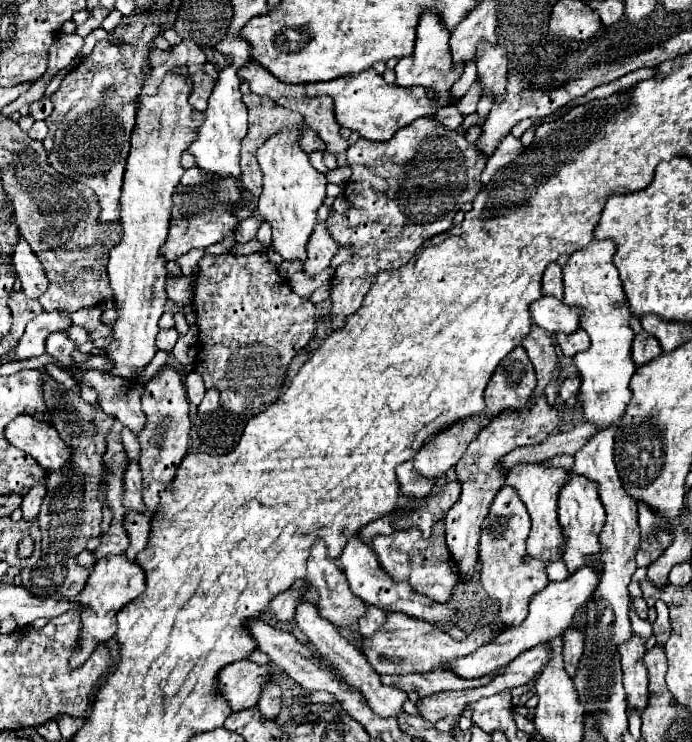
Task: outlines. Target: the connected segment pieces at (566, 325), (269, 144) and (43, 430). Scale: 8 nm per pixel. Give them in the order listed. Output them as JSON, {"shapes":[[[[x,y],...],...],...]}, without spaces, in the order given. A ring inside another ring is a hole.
{"shapes":[[[[543,296],[537,302],[533,302],[531,316],[541,328],[549,330],[551,334],[571,334],[581,328],[581,312],[577,308],[569,308],[555,296]]],[[[291,126],[291,128],[281,128],[279,132],[275,132],[273,136],[269,136],[269,140],[265,140],[265,144],[257,150],[257,162],[263,170],[263,194],[259,196],[259,216],[271,224],[273,228],[273,248],[275,252],[279,252],[285,260],[293,260],[299,258],[301,262],[305,262],[305,246],[307,240],[317,224],[317,210],[323,204],[325,198],[325,186],[327,186],[327,178],[317,172],[311,166],[309,154],[305,154],[299,146],[299,136],[305,130],[305,126]]],[[[19,414],[11,420],[5,428],[5,438],[19,450],[31,454],[45,470],[57,470],[69,460],[69,450],[57,436],[57,430],[31,414]]]]}

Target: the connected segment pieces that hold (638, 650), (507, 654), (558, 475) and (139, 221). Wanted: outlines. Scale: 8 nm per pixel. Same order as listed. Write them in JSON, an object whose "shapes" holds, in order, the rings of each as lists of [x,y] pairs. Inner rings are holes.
{"shapes":[[[[633,632],[633,636],[617,646],[617,652],[621,656],[623,666],[623,684],[627,692],[627,702],[635,706],[635,710],[641,714],[645,708],[645,696],[647,696],[647,668],[643,666],[645,656],[645,640]]],[[[583,566],[581,570],[577,570],[575,574],[571,574],[567,580],[563,582],[549,582],[547,588],[543,588],[541,592],[537,592],[533,598],[531,598],[531,604],[529,604],[529,614],[527,618],[519,624],[519,626],[513,626],[513,628],[505,628],[499,636],[495,636],[489,644],[483,644],[481,648],[477,648],[473,654],[467,654],[467,656],[461,656],[457,660],[453,660],[451,664],[443,664],[449,672],[453,672],[455,676],[459,678],[465,678],[465,680],[471,680],[471,678],[481,678],[481,676],[487,676],[491,674],[493,670],[501,668],[501,666],[507,666],[513,658],[517,658],[521,652],[529,650],[529,648],[535,648],[539,644],[545,644],[549,642],[551,638],[557,638],[561,636],[569,626],[571,626],[571,620],[573,620],[573,614],[587,604],[587,600],[591,598],[597,582],[601,578],[601,572],[591,568],[591,566]]],[[[515,464],[507,474],[505,484],[517,490],[521,502],[525,504],[531,516],[531,534],[527,538],[527,552],[537,560],[543,560],[543,562],[561,560],[561,546],[565,540],[557,520],[557,498],[559,498],[561,486],[565,486],[569,478],[571,478],[569,470],[547,468],[543,464]]],[[[173,68],[169,76],[163,78],[157,94],[137,98],[137,124],[131,136],[131,152],[127,158],[119,200],[119,222],[123,226],[123,236],[119,244],[111,248],[107,264],[113,302],[119,314],[111,326],[113,342],[107,344],[101,352],[113,364],[107,374],[125,378],[127,386],[141,382],[139,370],[145,368],[157,352],[157,320],[161,318],[167,304],[165,260],[161,260],[159,250],[169,234],[173,192],[185,172],[181,166],[181,154],[197,140],[197,128],[205,120],[205,114],[193,110],[189,104],[191,92],[193,84],[189,70]]]]}

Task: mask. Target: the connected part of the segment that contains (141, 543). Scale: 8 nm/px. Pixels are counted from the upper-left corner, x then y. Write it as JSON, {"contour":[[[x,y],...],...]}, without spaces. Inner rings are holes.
{"contour":[[[127,512],[125,528],[127,528],[129,538],[131,538],[127,558],[129,558],[129,562],[135,562],[137,552],[141,552],[149,540],[149,516],[139,514],[139,512]]]}

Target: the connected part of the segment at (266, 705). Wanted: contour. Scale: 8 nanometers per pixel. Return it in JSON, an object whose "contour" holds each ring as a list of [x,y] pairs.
{"contour":[[[267,684],[261,692],[261,700],[259,700],[257,708],[261,710],[263,718],[277,720],[279,710],[281,710],[281,688],[277,684]]]}

